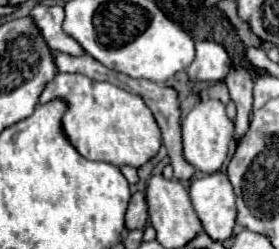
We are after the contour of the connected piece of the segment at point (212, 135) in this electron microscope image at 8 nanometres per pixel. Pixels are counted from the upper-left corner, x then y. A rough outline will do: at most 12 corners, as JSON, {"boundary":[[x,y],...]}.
{"boundary":[[218,99],[182,119],[184,159],[216,173],[234,139]]}

